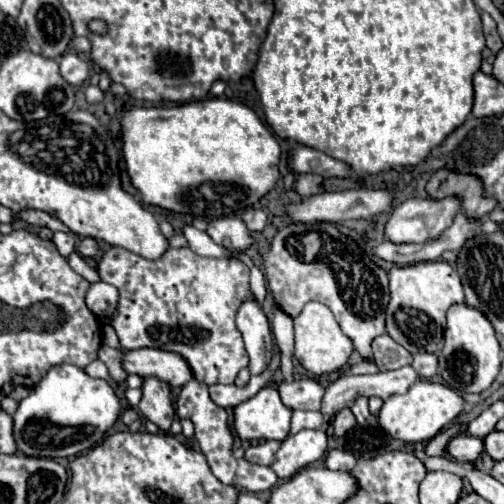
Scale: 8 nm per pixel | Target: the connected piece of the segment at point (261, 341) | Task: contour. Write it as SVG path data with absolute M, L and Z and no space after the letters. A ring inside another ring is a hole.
M246 300L238 310L236 324L250 356L250 374L262 374L270 364L274 340L260 304L256 300Z

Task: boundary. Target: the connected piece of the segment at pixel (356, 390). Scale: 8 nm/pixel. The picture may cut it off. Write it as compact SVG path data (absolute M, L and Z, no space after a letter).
M412 366L374 376L340 376L326 388L320 412L324 416L334 416L340 408L352 406L358 396L380 396L386 400L392 394L404 394L416 380L420 380L420 376Z

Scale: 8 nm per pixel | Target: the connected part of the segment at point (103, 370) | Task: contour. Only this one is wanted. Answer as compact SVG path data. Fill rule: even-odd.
M94 360L92 364L88 364L88 366L86 366L86 374L90 374L92 378L102 378L102 380L112 382L112 378L110 378L110 374L108 374L108 368L106 368L104 362L100 362L100 360Z

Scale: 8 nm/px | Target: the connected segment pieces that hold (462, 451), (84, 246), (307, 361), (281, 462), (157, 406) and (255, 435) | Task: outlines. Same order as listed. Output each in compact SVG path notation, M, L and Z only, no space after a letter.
M468 434L454 436L446 446L446 452L450 454L450 458L454 458L458 462L476 462L476 458L482 454L482 450L484 450L482 440L468 436Z
M82 238L82 242L78 244L78 252L84 258L92 258L98 254L98 242L94 238Z
M308 302L300 316L294 318L294 330L296 330L296 360L312 374L324 376L338 372L352 356L354 344L348 340L348 336L340 330L336 318L332 316L330 308L320 302Z
M300 430L282 442L272 470L280 480L286 480L308 464L318 462L326 454L326 446L326 434L322 430Z
M144 378L144 386L142 386L142 400L138 404L140 412L154 422L160 430L168 432L170 424L176 418L176 410L170 398L170 386L164 384L158 378Z
M264 386L256 396L234 406L234 434L240 440L284 440L290 430L292 410L280 400L274 386Z

